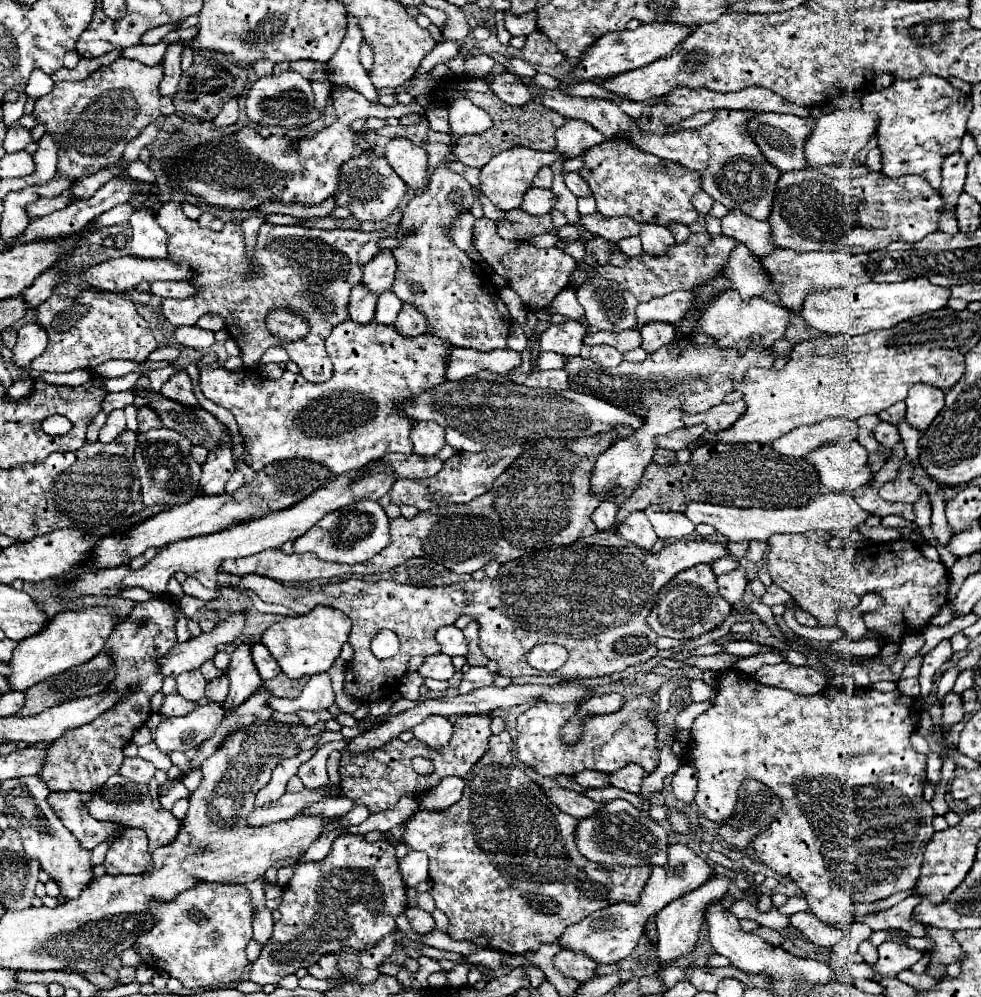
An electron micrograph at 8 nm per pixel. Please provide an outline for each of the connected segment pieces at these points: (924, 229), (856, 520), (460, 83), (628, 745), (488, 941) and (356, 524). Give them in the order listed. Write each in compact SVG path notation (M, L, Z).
M802 169L782 173L776 185L772 213L768 217L772 229L772 241L776 247L792 249L796 253L808 251L848 251L848 253L872 253L888 247L894 241L920 241L926 235L938 231L940 221L940 193L918 175L906 175L900 179L884 177L884 173L866 173L862 177L832 179L816 169Z
M826 493L814 499L808 507L796 509L738 509L738 507L724 507L724 505L710 505L710 503L690 503L684 511L688 519L698 523L714 525L716 531L728 537L728 541L744 541L744 539L760 539L768 541L774 533L806 533L806 531L840 531L852 529L868 519L868 511L864 511L850 495L844 493Z
M446 75L438 87L434 87L434 91L430 93L432 102L450 103L454 96L454 89L468 89L468 99L472 99L474 105L478 105L480 109L484 109L490 119L492 119L492 127L484 133L478 135L468 135L468 137L460 137L460 141L454 147L454 155L458 161L470 165L470 167L484 167L494 155L498 155L504 149L510 149L514 145L524 145L524 147L532 147L532 149L544 149L544 147L554 147L556 145L556 129L566 121L562 115L558 115L556 111L544 109L542 105L536 103L528 103L522 107L514 107L508 105L504 101L500 101L500 97L496 97L496 93L492 93L492 89L488 89L488 77L486 79L470 79L470 77L456 77L456 75Z
M638 695L622 705L618 713L610 715L594 715L586 721L584 735L574 745L564 745L560 741L560 727L570 721L576 713L576 705L552 705L552 703L538 703L530 707L526 713L518 717L518 737L516 737L516 751L518 761L522 765L532 767L542 777L558 777L558 775L576 775L584 769L600 771L600 773L616 773L618 769L636 763L640 765L646 775L650 775L660 763L660 749L656 741L656 705L652 697Z
M502 731L498 735L492 735L490 737L490 745L488 745L488 751L482 755L482 759L470 769L470 773L464 777L464 793L462 793L462 799L458 803L454 803L452 807L448 807L446 811L418 811L414 813L412 819L406 821L406 831L404 831L404 837L402 841L408 843L408 847L416 849L416 851L424 851L430 859L430 877L434 881L434 887L430 889L430 895L434 897L436 901L436 907L440 911L446 913L446 917L450 919L450 937L454 941L472 941L476 947L482 947L482 949L498 949L502 953L512 953L512 955L526 955L526 953L536 953L538 951L538 945L542 943L552 943L556 941L566 927L582 921L584 917L588 917L590 913L598 911L598 909L604 909L608 905L614 905L614 903L638 903L638 897L640 893L644 891L644 885L648 883L648 877L650 877L650 867L648 865L642 865L642 867L604 867L604 865L598 865L598 863L592 863L588 859L584 859L578 849L576 849L576 843L574 843L574 831L576 831L576 819L562 813L544 793L542 789L530 779L526 777L526 773L522 769L518 769L512 761L512 753L510 753L510 745L512 745L512 737L508 735L508 731Z
M358 501L346 509L338 509L334 513L328 513L320 523L316 523L308 533L296 539L294 551L296 553L314 553L322 561L330 563L344 563L344 565L356 565L372 559L376 553L380 553L390 543L388 533L388 515L380 507L378 501Z

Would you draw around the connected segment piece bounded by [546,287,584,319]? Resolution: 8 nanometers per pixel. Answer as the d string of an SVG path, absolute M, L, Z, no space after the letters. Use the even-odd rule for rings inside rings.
M568 287L562 289L562 293L555 297L552 306L549 306L546 310L553 314L564 315L568 319L582 319L584 317L582 305L578 305L574 291L568 289Z

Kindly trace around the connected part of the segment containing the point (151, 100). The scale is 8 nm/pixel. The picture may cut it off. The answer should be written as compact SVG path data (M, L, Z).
M120 57L112 65L102 67L96 73L92 73L88 79L76 81L76 83L68 83L68 81L56 83L48 95L40 97L36 101L34 115L36 115L38 123L46 125L46 129L54 135L54 139L60 147L58 175L70 177L70 179L82 179L82 177L88 177L88 175L120 161L124 155L124 147L132 141L132 137L138 137L140 129L144 129L144 125L150 125L152 121L156 121L160 117L158 85L162 81L162 75L164 75L162 65L148 67L140 61Z

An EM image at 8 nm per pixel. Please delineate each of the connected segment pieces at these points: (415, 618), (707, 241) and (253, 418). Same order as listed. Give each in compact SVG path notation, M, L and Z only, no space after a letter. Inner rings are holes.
M706 539L700 541L676 541L666 545L658 553L644 551L640 547L600 547L600 545L586 545L582 541L576 541L572 545L560 545L552 549L534 551L530 555L518 557L516 561L508 561L500 567L500 577L494 579L482 579L482 581L462 581L448 587L414 587L414 585L402 585L394 580L380 579L374 583L362 581L362 579L348 579L338 583L326 583L316 587L292 587L284 585L280 581L262 577L262 575L244 575L240 577L240 583L234 587L238 593L252 591L256 593L264 603L278 603L290 609L294 615L306 615L318 605L334 607L346 613L352 619L352 633L350 633L350 645L354 647L354 659L346 667L346 681L344 691L356 699L364 701L376 701L380 697L390 695L398 689L400 677L406 673L408 659L412 655L435 655L440 653L440 646L436 641L436 629L444 625L452 625L460 615L470 615L480 625L479 646L482 653L498 663L498 673L504 677L518 676L547 676L549 674L534 669L526 663L526 649L532 649L540 643L556 643L568 649L568 661L564 667L553 672L553 675L561 676L565 680L579 678L598 677L598 675L610 675L616 671L624 671L630 665L644 663L658 655L658 635L650 629L646 623L646 617L654 605L656 593L680 571L686 571L698 563L714 563L720 557L726 557L728 549L726 543L710 543ZM382 629L390 629L400 639L400 651L392 659L376 659L370 651L370 641L376 633Z
M692 233L688 241L672 245L672 253L666 253L664 257L652 257L648 253L642 253L638 257L628 257L624 267L604 265L604 267L588 267L588 269L574 269L568 283L572 283L572 289L580 289L586 285L594 275L600 275L604 279L612 279L618 285L622 285L626 291L630 291L638 301L650 301L654 297L668 295L678 289L698 289L700 285L706 285L712 277L718 277L728 261L730 251L736 247L736 239L726 235L710 235L710 233Z
M348 319L332 329L326 338L325 347L330 352L334 365L334 377L326 383L310 383L302 375L290 371L284 371L278 381L272 381L250 369L236 373L226 371L224 367L200 369L200 389L204 397L216 405L226 407L236 417L244 447L242 461L254 471L260 471L268 463L280 459L310 459L324 463L334 475L340 475L360 469L384 457L386 453L412 453L410 431L414 427L414 421L402 415L398 403L410 399L420 391L428 391L446 383L446 365L452 343L426 333L422 337L402 337L394 325L382 325L378 321L360 325Z

